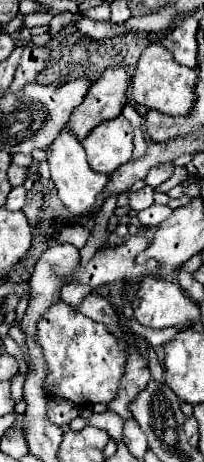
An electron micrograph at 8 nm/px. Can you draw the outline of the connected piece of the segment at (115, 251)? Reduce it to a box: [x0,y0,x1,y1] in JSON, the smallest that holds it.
[63,235,159,289]

